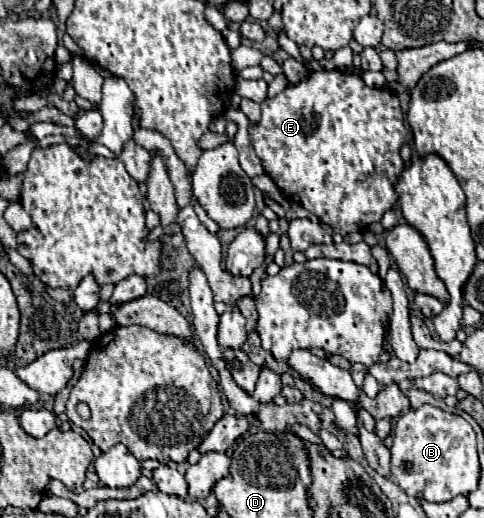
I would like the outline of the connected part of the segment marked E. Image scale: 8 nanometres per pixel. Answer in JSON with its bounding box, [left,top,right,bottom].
[249,70,411,236]

